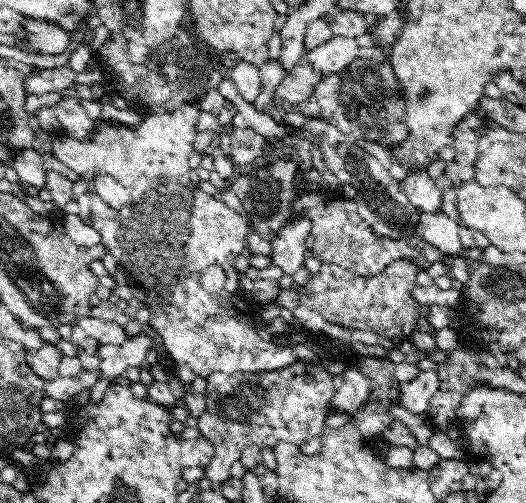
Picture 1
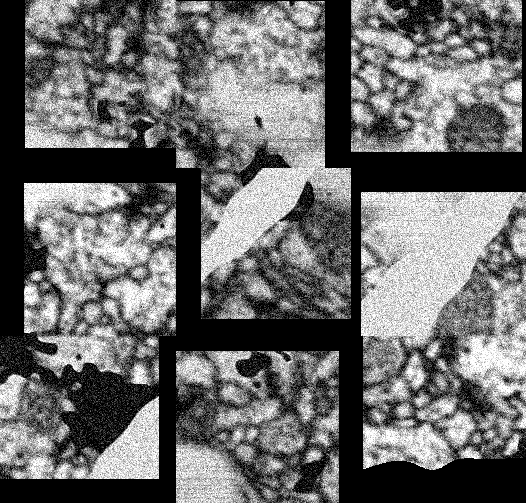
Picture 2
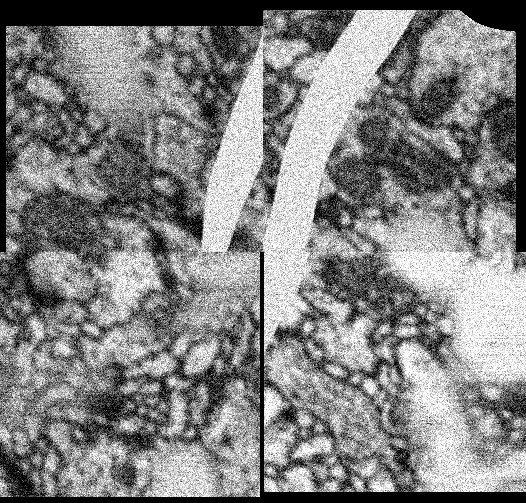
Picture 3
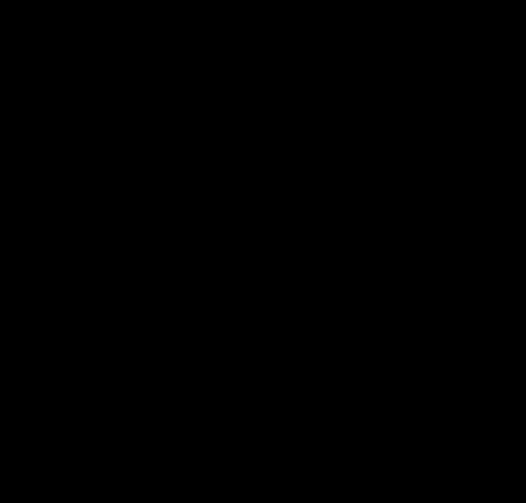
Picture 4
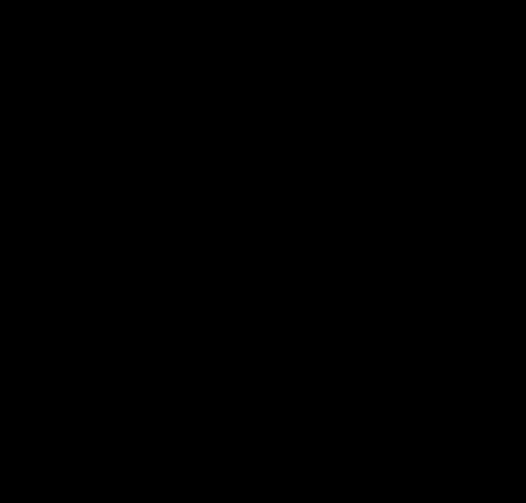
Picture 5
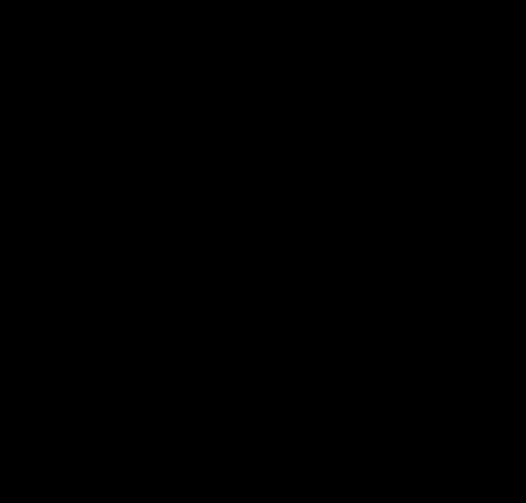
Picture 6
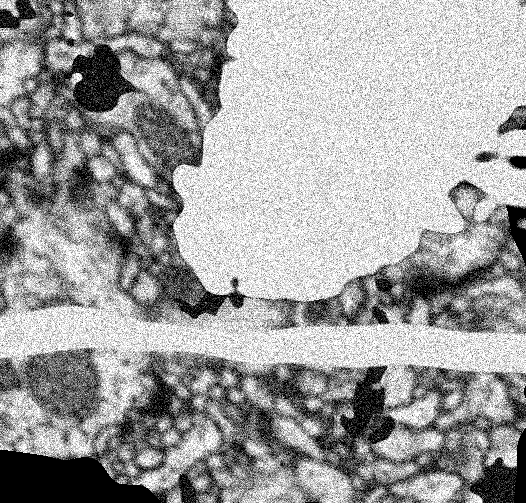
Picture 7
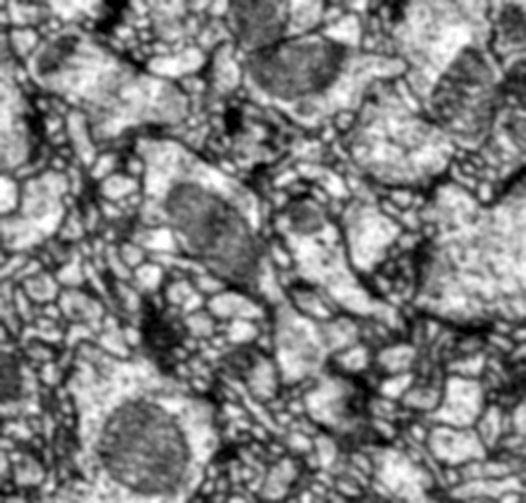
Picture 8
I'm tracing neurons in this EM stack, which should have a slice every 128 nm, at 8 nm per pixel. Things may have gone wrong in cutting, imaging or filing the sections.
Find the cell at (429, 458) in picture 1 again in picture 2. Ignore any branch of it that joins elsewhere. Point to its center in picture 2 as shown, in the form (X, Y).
(448, 404)

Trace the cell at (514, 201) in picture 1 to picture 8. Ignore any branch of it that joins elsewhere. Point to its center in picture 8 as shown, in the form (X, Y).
(370, 233)

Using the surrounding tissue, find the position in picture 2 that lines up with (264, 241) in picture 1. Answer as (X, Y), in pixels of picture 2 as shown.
(195, 75)

